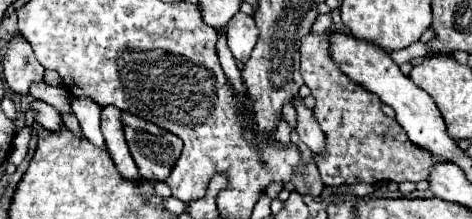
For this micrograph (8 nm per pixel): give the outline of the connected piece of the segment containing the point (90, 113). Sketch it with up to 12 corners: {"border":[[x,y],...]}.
{"border":[[73,98],[71,108],[85,138],[106,147],[100,128],[101,106]]}

